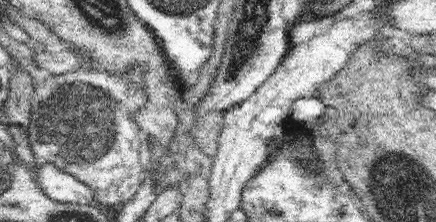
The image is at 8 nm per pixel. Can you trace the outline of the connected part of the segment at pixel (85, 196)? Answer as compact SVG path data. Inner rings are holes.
M52 163L36 165L34 176L45 195L54 201L89 205L95 200L93 190L87 184Z

